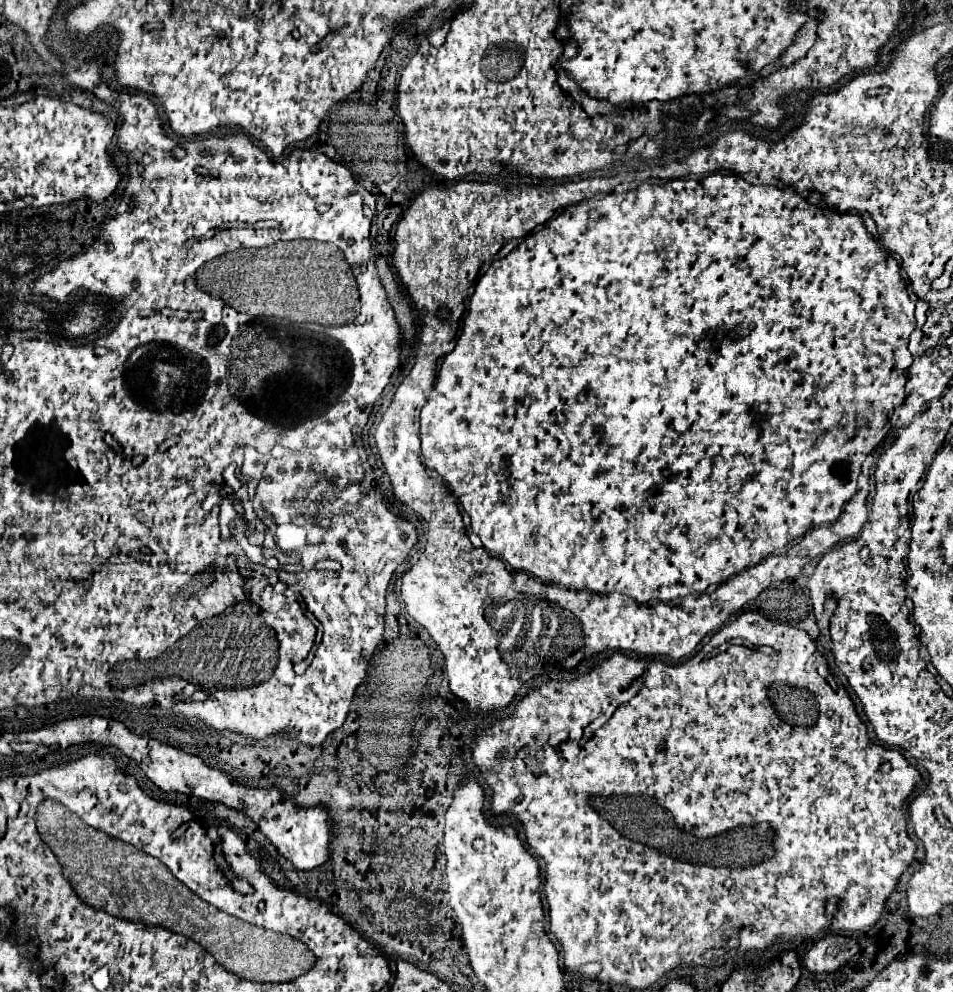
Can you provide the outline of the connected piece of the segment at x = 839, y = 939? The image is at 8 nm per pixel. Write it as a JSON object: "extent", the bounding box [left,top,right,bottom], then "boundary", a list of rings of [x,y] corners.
{"extent":[801,935,859,973],"boundary":[[[827,935],[805,953],[801,963],[811,973],[835,973],[857,953],[859,945],[853,937]]]}

